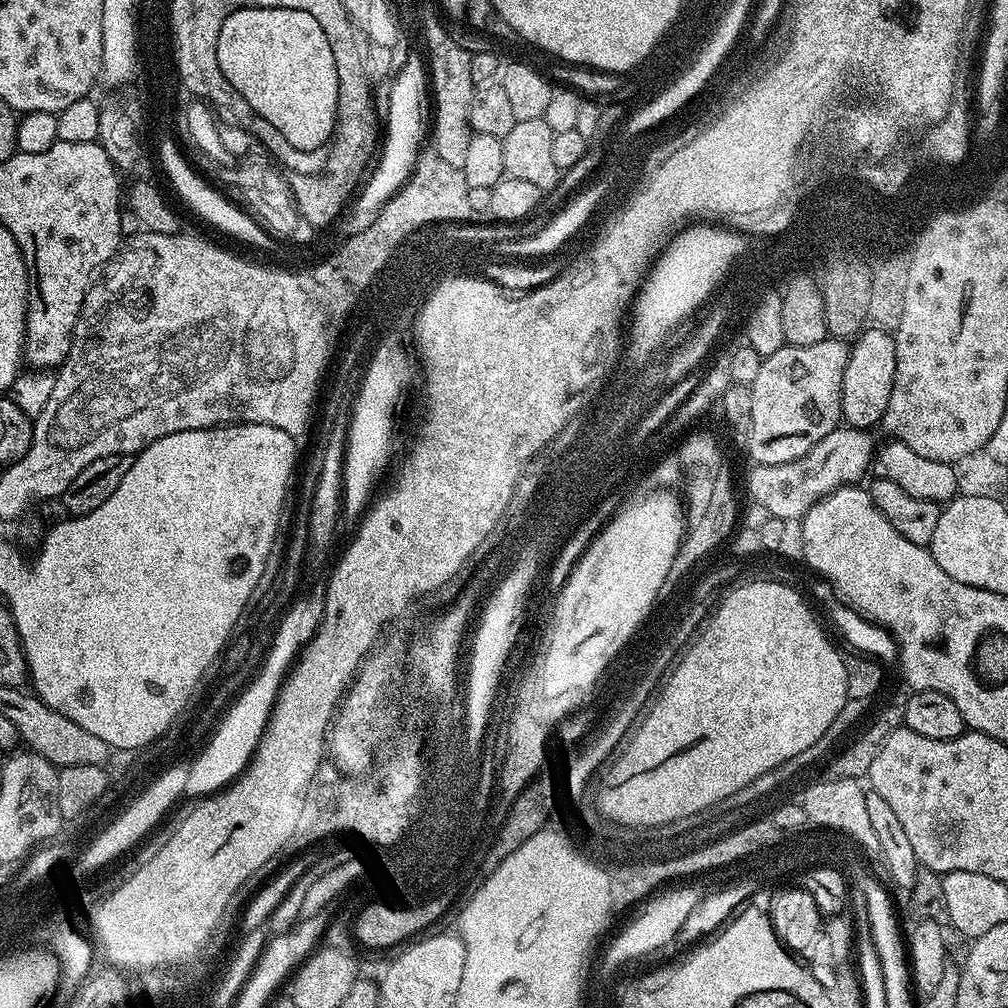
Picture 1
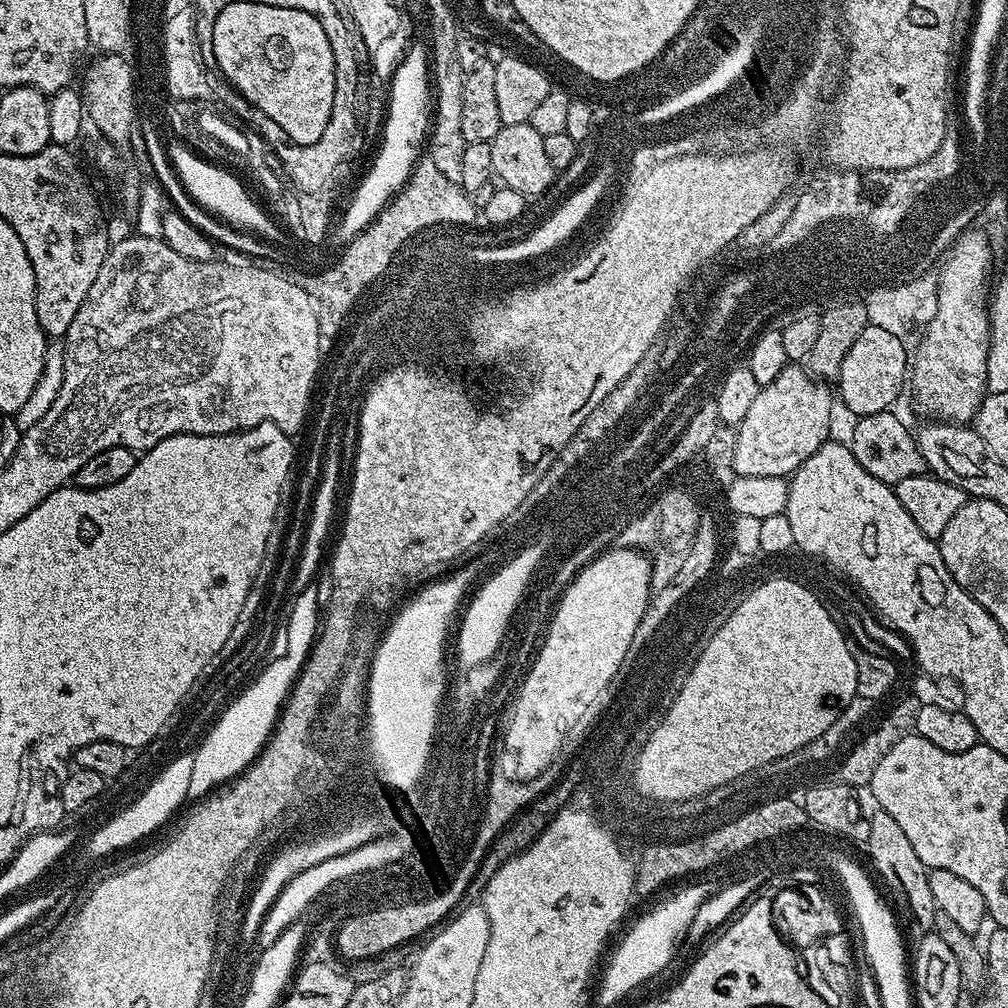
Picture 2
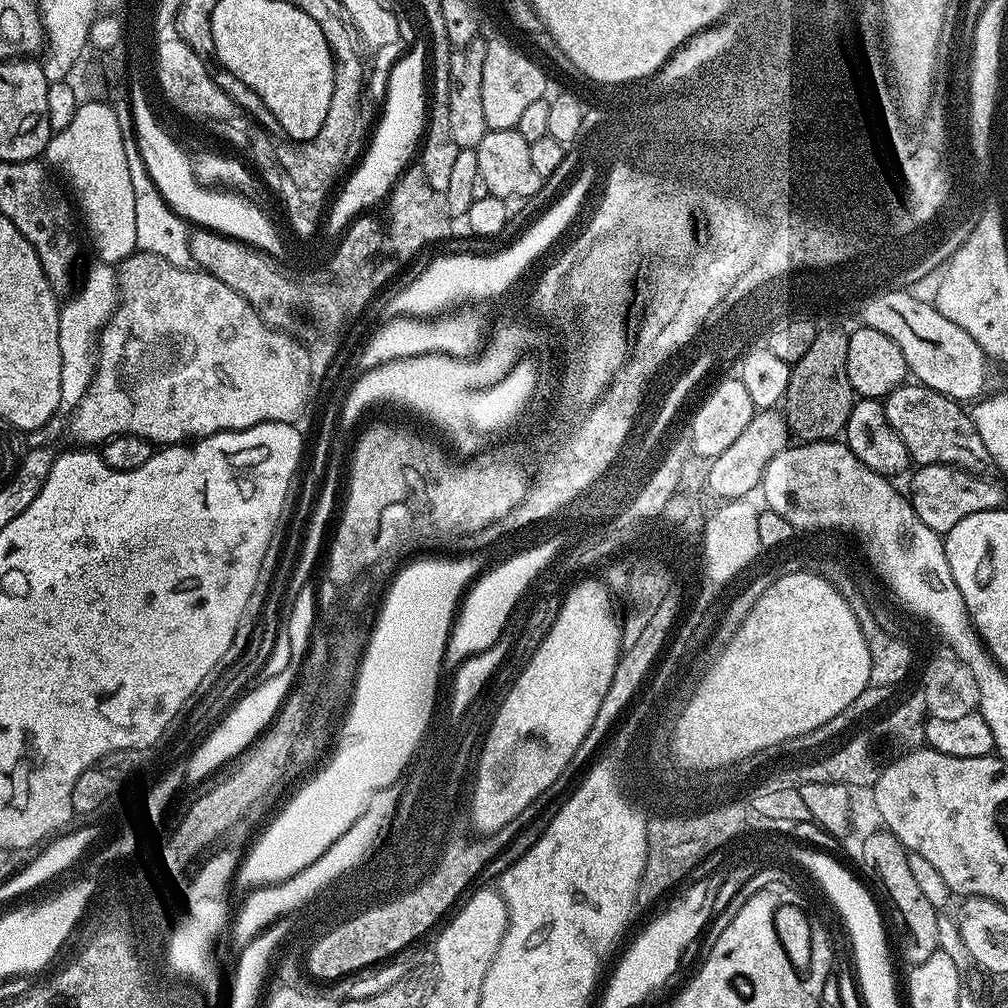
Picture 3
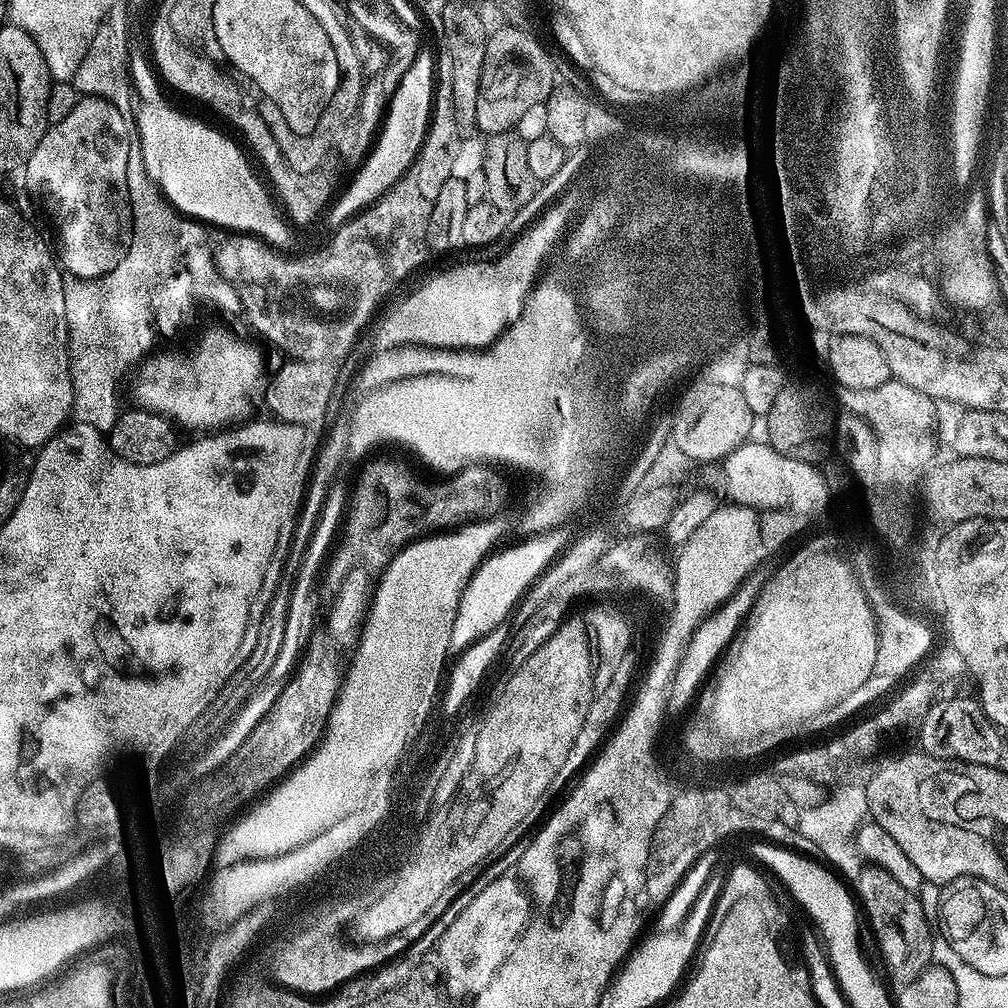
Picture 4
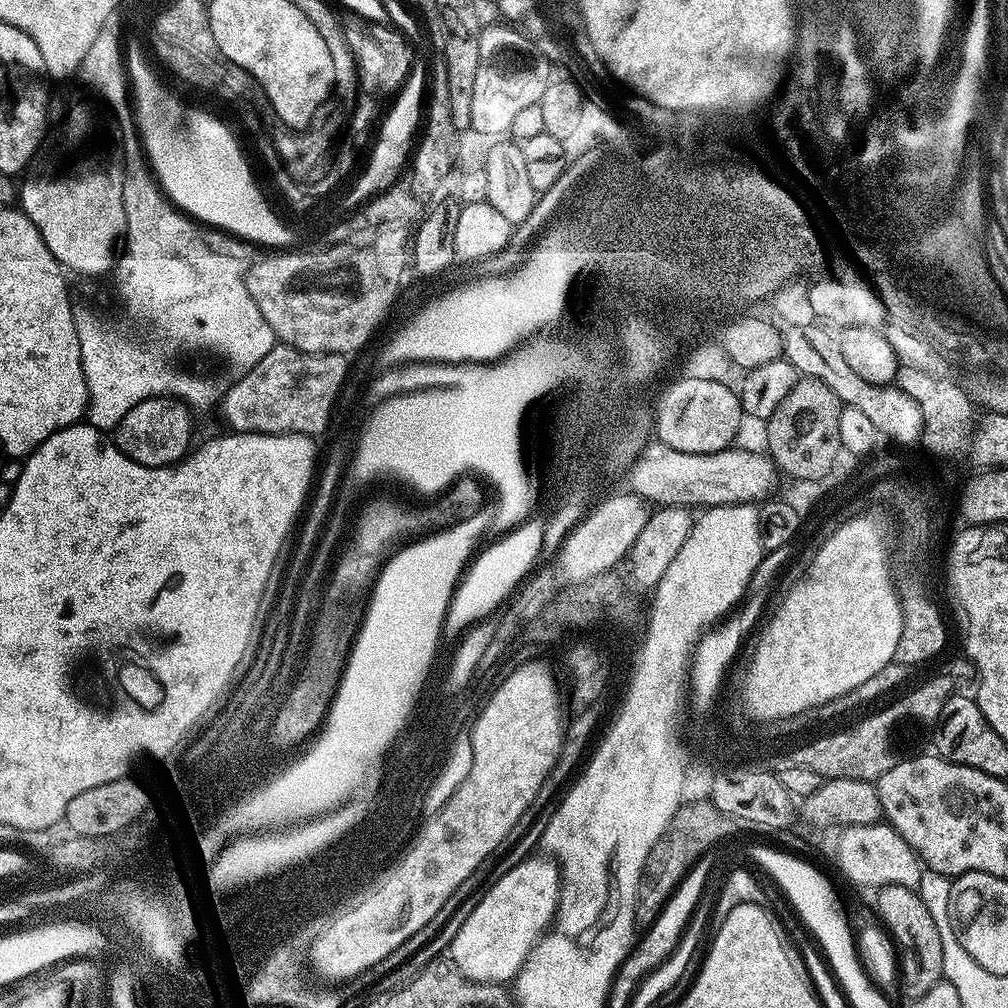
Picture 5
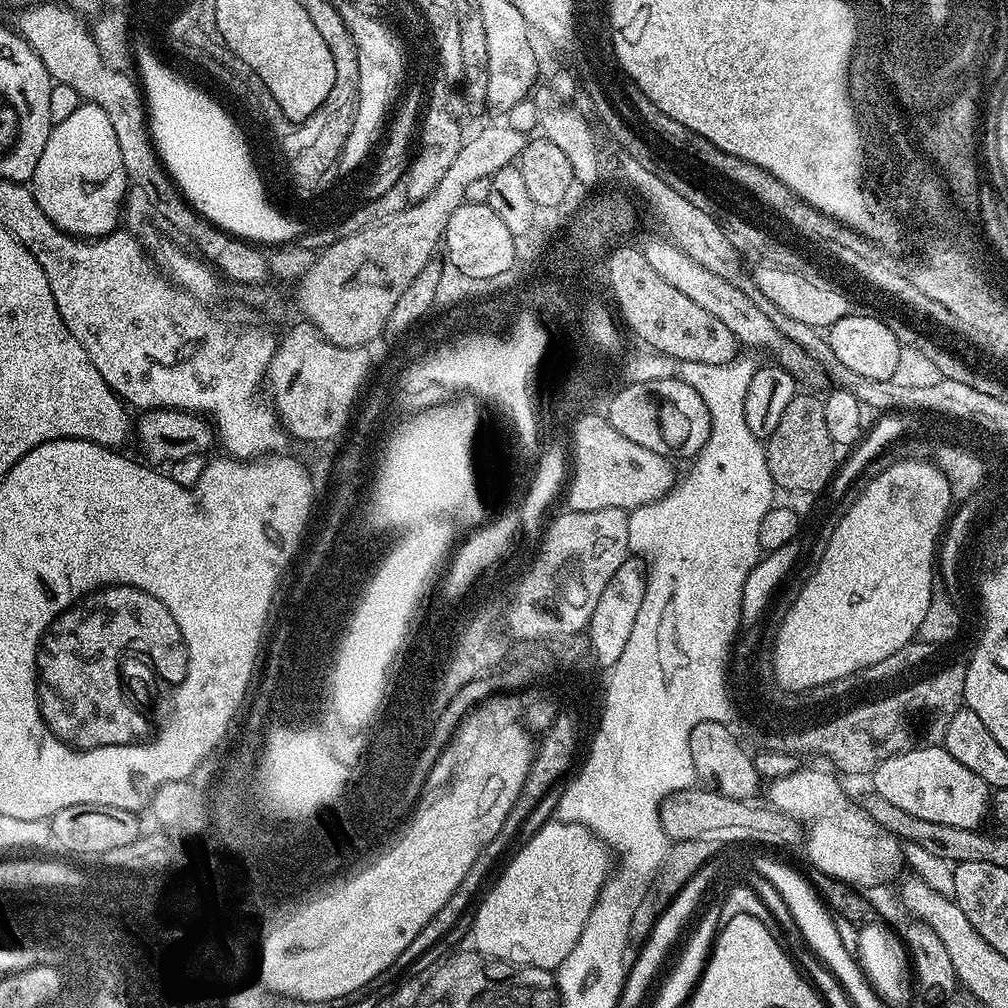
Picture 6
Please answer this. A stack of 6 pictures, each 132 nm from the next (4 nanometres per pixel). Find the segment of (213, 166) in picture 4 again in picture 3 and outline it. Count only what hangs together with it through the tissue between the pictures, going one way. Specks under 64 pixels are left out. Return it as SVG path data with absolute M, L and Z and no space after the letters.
M133 110L132 121L135 123L138 146L146 164L147 173L158 186L164 201L185 221L199 227L208 228L223 236L242 241L259 252L280 254L279 240L272 234L267 218L260 218L261 207L247 197L230 190L221 190L205 186L198 181L194 173L191 157L188 158L179 144L162 128L158 120L148 116L146 110Z

